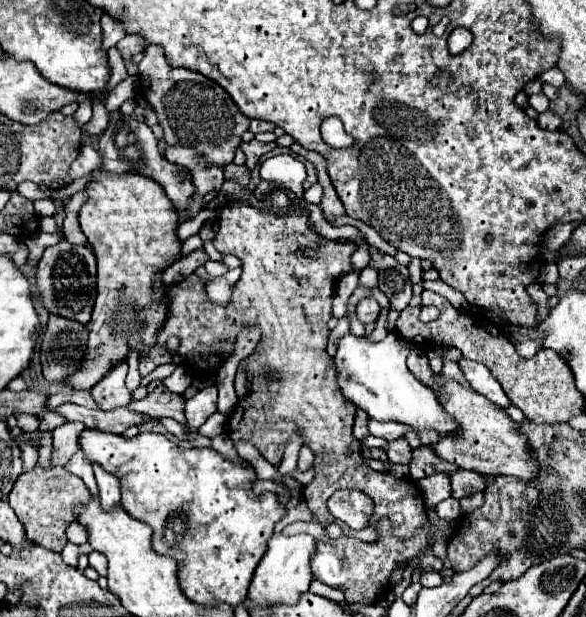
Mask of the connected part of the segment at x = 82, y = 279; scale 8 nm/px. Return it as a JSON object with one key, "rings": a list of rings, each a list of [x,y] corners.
{"rings":[[[61,241],[53,247],[47,247],[37,265],[37,287],[43,305],[49,309],[49,313],[63,315],[67,319],[75,319],[85,325],[91,319],[95,297],[97,297],[95,255],[91,247],[77,247],[71,245],[69,241]]]}

